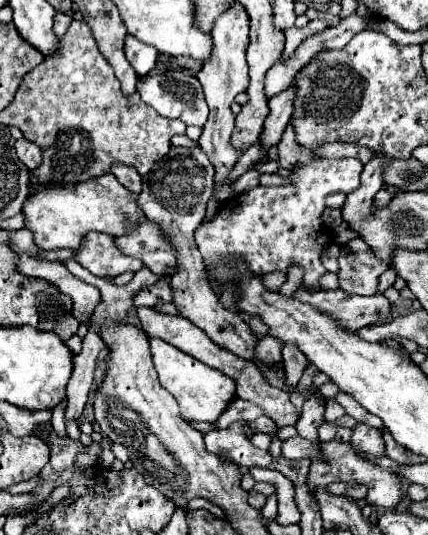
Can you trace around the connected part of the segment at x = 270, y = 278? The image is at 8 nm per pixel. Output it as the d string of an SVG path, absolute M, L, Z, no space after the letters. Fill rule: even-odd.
M267 273L263 277L263 283L267 285L267 289L273 289L273 291L277 291L285 281L287 281L285 273Z

